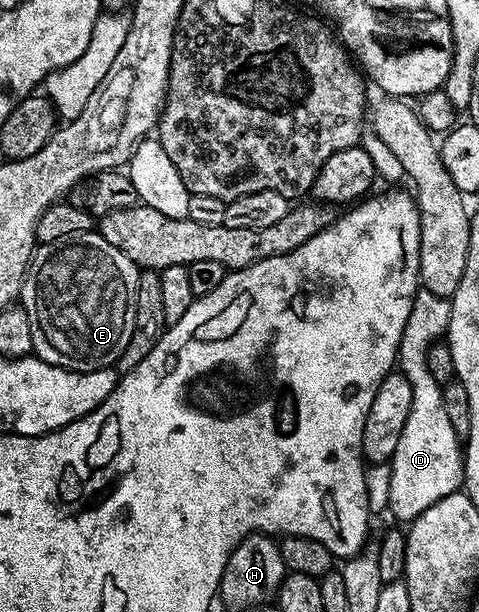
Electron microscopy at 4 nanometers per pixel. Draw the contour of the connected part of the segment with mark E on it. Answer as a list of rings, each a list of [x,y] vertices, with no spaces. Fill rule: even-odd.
[[[98,231],[79,233],[73,237],[62,239],[58,243],[46,243],[40,245],[33,252],[32,261],[28,264],[28,275],[24,279],[22,290],[22,307],[30,319],[30,335],[32,336],[32,353],[42,358],[46,363],[57,365],[63,369],[74,369],[77,373],[85,373],[91,369],[106,369],[115,366],[119,362],[122,351],[126,351],[126,343],[130,343],[130,335],[134,331],[134,295],[138,287],[138,279],[141,270],[118,247],[110,247],[106,239]]]

